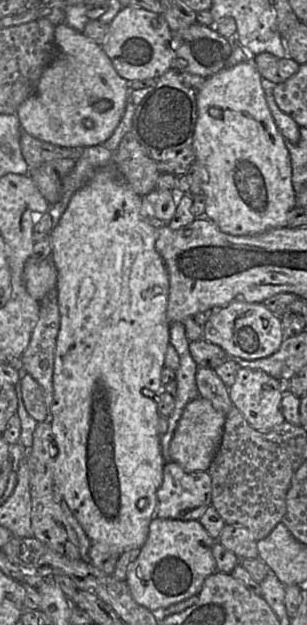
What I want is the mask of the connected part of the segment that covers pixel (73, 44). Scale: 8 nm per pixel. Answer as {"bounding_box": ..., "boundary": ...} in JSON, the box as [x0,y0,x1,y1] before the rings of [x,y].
{"bounding_box":[16,23,130,148],"boundary":[[[64,23],[55,26],[57,54],[43,71],[35,91],[19,106],[16,115],[21,129],[38,140],[68,148],[85,148],[106,142],[125,112],[130,86],[119,76],[101,45]]]}

